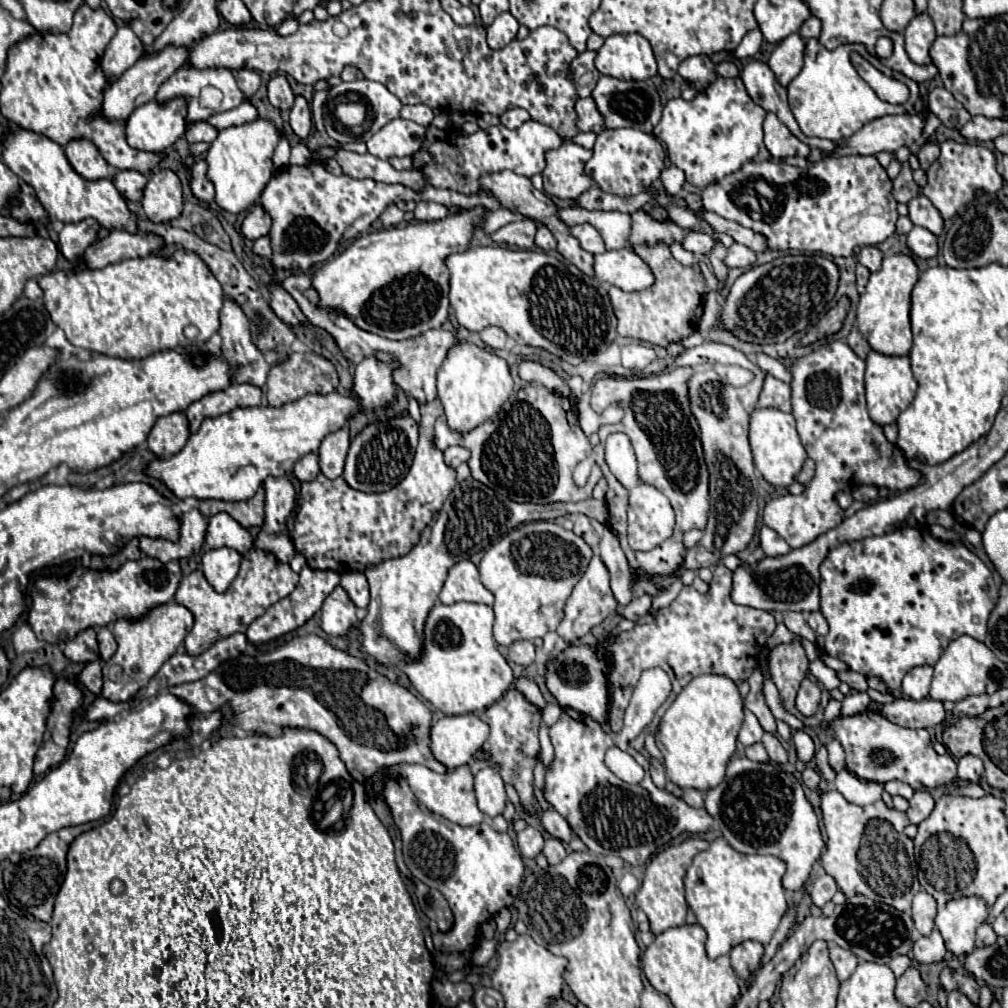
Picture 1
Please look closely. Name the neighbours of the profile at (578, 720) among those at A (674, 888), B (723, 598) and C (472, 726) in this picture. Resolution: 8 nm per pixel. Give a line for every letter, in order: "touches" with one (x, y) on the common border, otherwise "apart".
A: touches (659, 850)
B: touches (635, 686)
C: apart

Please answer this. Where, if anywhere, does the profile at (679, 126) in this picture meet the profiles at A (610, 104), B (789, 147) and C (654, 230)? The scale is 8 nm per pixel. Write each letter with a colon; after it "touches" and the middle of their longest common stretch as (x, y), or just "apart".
A: touches (658, 119)
B: touches (762, 128)
C: apart

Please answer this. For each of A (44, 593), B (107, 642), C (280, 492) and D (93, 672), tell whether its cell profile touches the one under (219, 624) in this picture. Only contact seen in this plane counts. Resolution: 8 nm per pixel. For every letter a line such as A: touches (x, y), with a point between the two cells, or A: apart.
A: touches (177, 587)
B: apart
C: touches (270, 553)
D: apart

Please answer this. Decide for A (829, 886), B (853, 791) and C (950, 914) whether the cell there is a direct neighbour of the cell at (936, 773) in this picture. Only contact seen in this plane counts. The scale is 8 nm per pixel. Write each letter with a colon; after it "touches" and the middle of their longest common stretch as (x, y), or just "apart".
A: apart
B: touches (862, 779)
C: apart

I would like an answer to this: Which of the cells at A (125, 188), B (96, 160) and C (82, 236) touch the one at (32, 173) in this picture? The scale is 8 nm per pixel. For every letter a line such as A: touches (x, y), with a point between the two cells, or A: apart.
A: touches (117, 190)
B: touches (77, 172)
C: touches (85, 219)

